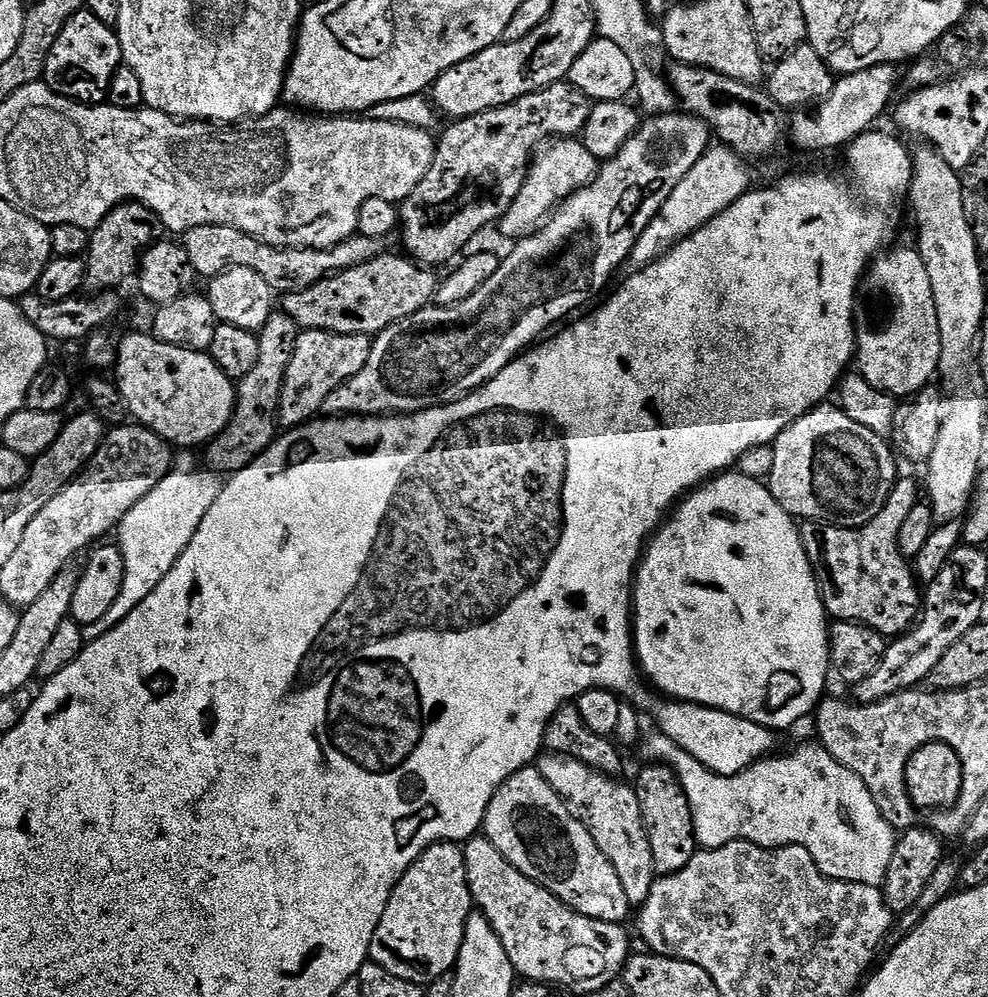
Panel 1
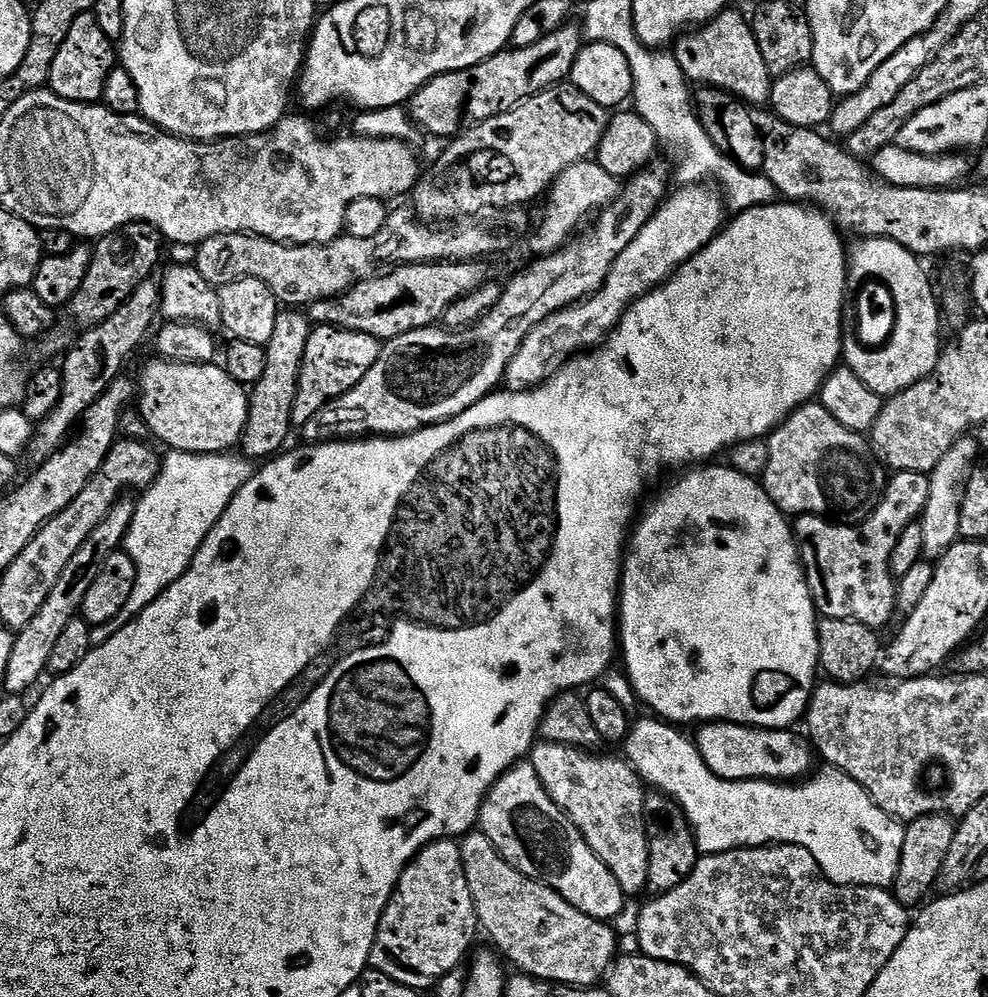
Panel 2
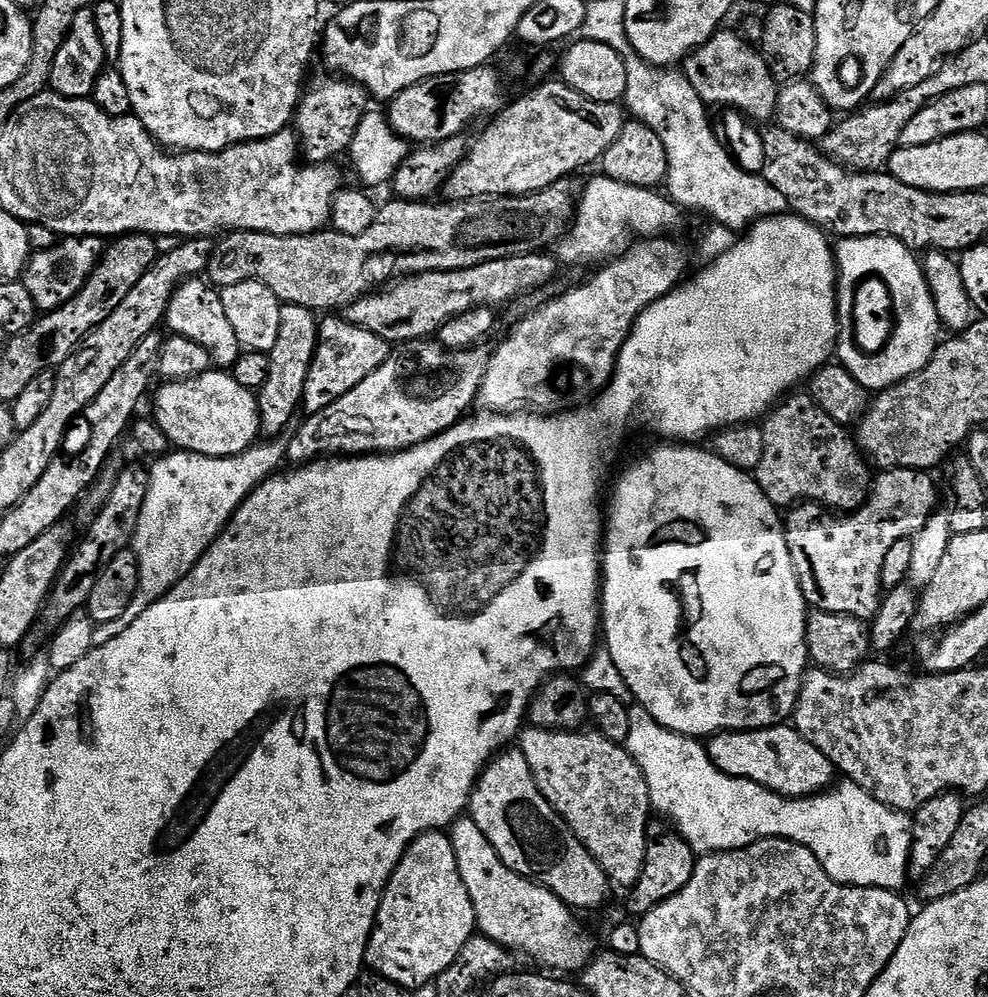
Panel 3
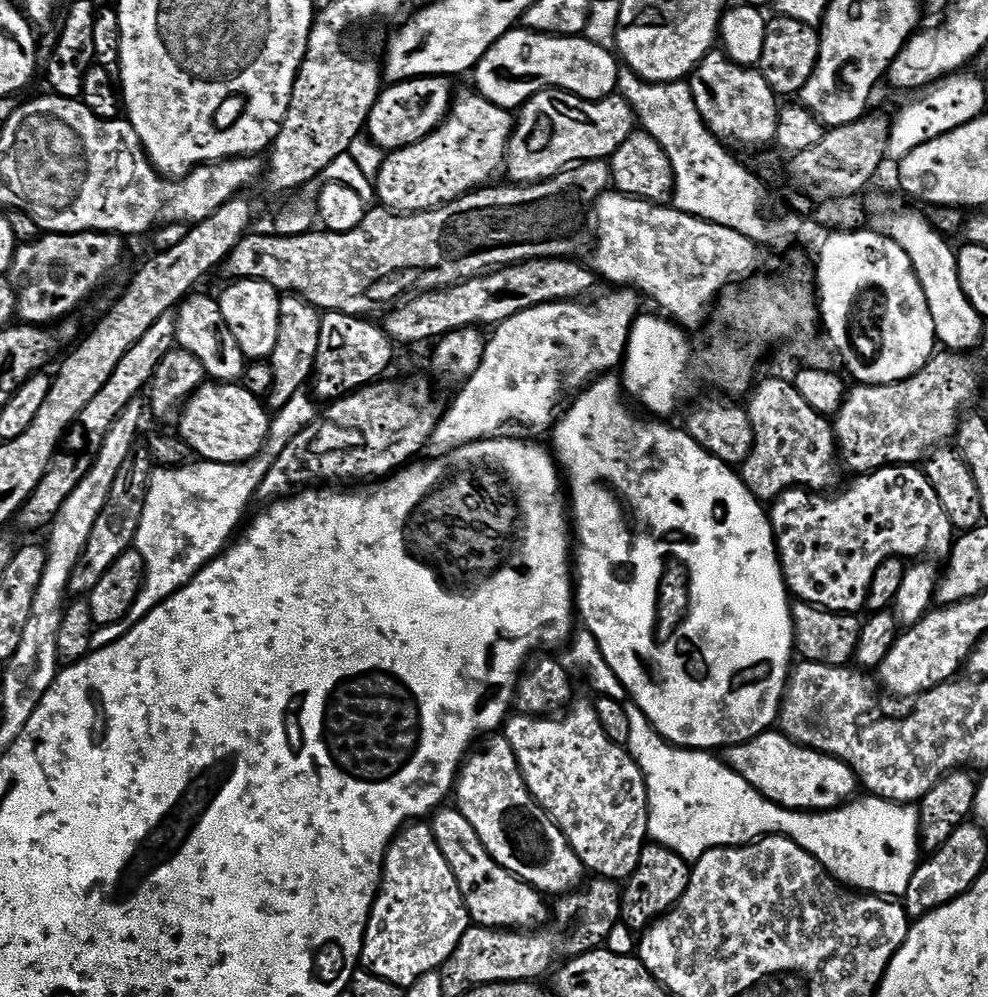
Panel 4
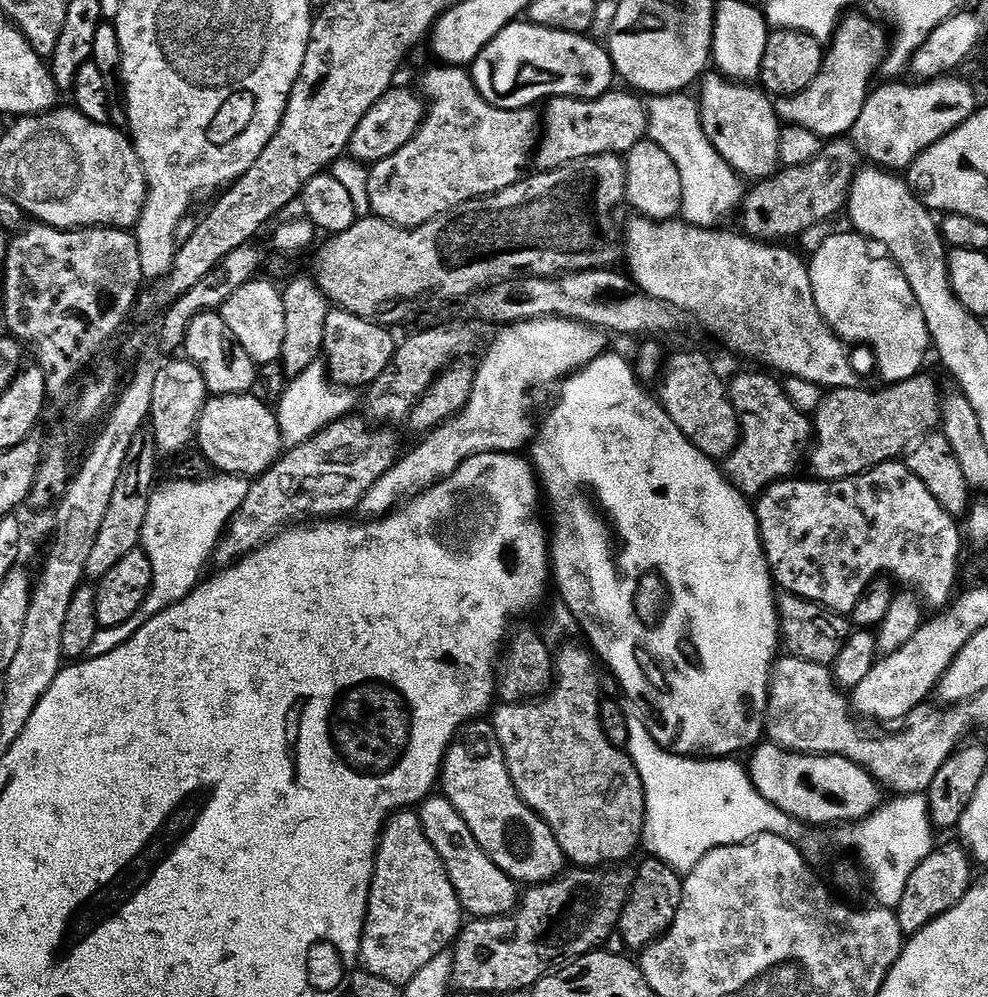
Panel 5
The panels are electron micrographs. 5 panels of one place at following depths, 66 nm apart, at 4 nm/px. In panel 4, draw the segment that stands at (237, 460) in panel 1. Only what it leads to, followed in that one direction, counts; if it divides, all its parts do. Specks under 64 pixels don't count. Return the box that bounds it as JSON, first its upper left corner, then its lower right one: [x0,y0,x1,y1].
[266,295,322,410]

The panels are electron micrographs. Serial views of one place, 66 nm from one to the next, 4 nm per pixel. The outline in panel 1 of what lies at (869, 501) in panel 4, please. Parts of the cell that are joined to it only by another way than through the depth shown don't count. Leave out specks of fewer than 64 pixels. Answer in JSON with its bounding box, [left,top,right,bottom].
[802,478,922,638]

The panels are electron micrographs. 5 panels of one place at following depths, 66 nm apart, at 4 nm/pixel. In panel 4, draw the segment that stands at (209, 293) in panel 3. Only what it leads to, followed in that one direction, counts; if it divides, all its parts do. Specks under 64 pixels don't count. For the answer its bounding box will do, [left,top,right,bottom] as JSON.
[176,294,246,382]

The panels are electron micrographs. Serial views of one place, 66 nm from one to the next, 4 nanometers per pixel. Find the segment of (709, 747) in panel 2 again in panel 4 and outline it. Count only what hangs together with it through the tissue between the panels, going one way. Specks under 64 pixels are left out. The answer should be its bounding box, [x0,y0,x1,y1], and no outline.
[726,730,858,812]

